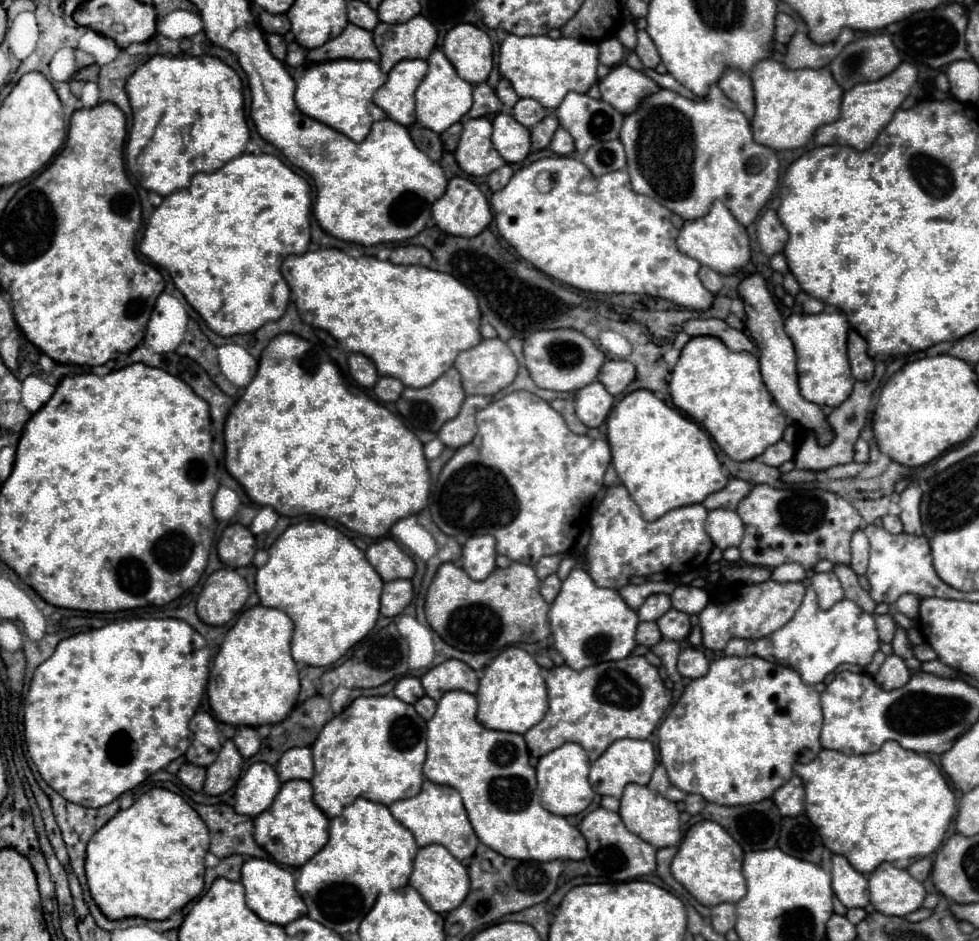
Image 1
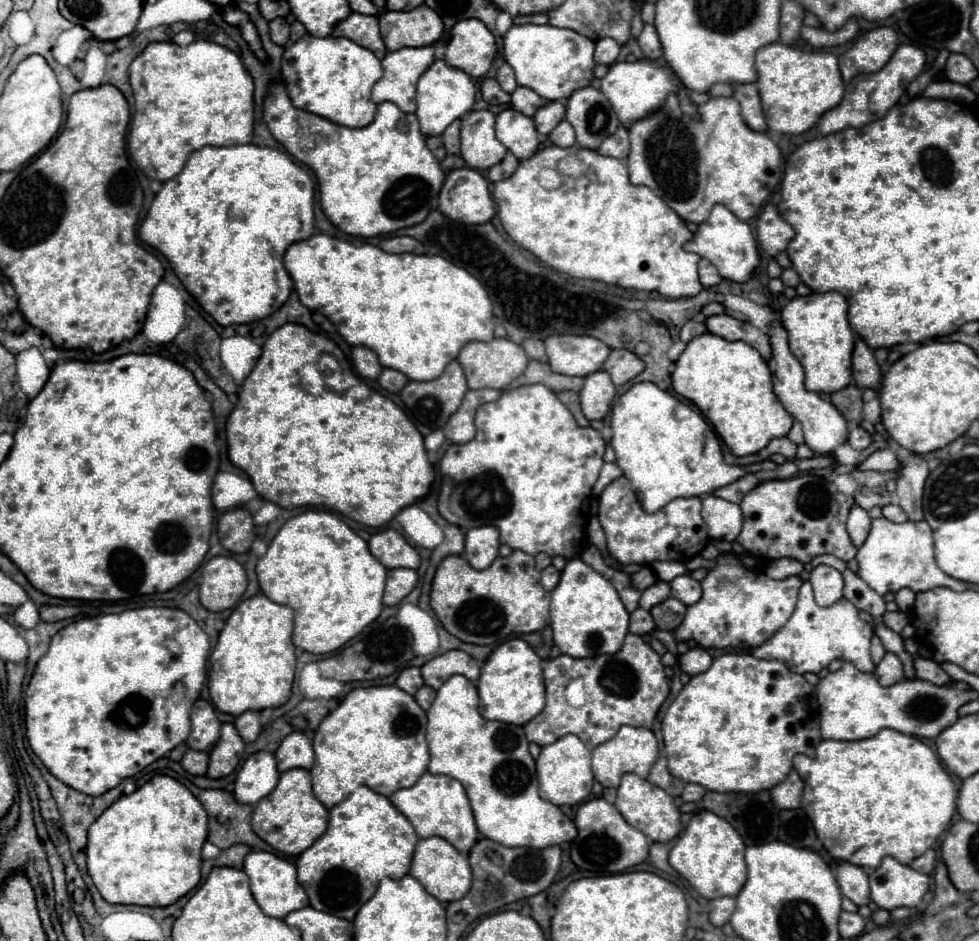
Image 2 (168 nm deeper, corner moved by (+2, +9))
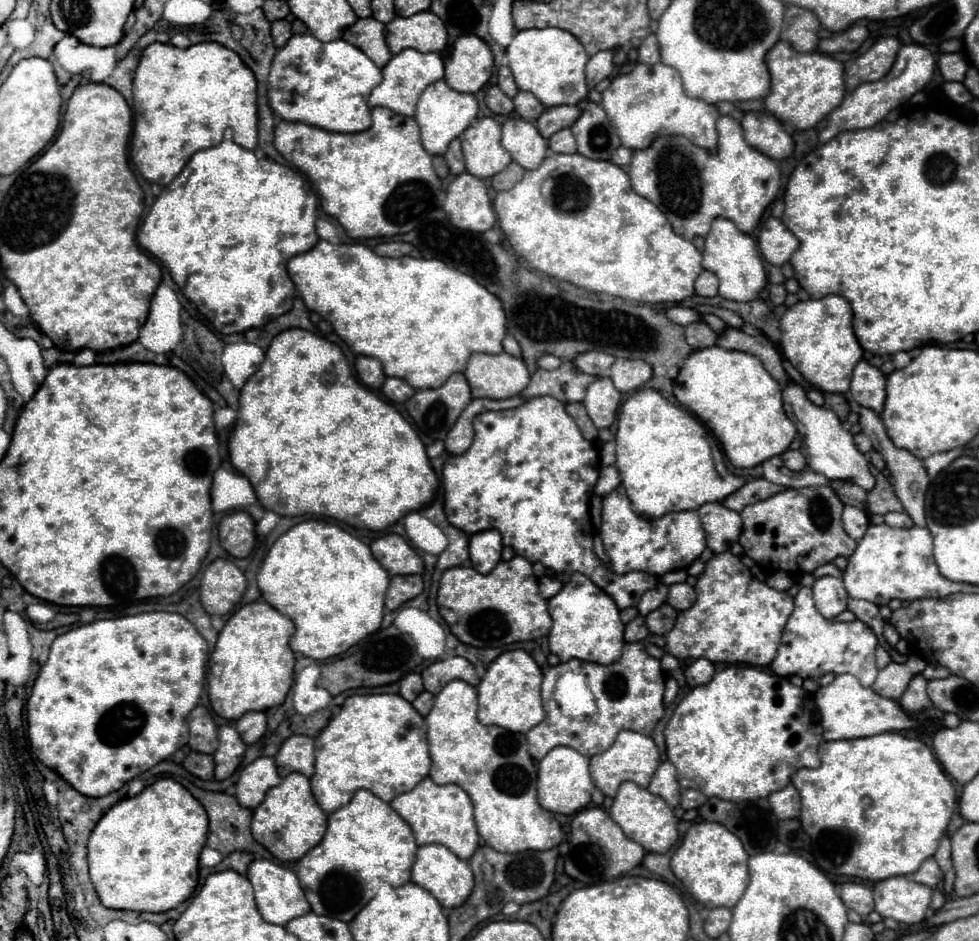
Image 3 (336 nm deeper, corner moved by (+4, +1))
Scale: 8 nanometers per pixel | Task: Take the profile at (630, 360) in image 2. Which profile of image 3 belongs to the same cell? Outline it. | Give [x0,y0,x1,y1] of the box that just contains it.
[610,360,652,392]

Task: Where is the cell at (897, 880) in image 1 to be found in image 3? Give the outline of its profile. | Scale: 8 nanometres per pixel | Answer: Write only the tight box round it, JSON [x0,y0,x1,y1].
[874,876,932,924]

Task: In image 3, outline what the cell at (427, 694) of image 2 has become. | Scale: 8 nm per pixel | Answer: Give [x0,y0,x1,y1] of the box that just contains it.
[412,692,434,716]

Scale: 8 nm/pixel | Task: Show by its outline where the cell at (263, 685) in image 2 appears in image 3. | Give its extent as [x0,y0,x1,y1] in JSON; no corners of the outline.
[206,600,296,720]

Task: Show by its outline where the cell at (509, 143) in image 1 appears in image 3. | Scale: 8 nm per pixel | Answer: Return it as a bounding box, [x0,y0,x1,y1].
[502,118,548,170]

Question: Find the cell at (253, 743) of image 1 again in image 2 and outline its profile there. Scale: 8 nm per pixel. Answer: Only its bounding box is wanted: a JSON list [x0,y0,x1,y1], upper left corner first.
[234,712,262,742]

